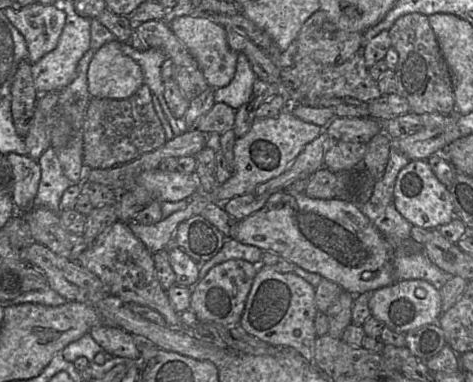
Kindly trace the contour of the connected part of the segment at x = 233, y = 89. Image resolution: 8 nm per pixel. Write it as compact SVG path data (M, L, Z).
M238 53L236 72L232 81L225 87L215 90L215 103L224 103L239 109L251 97L257 76L243 53Z

